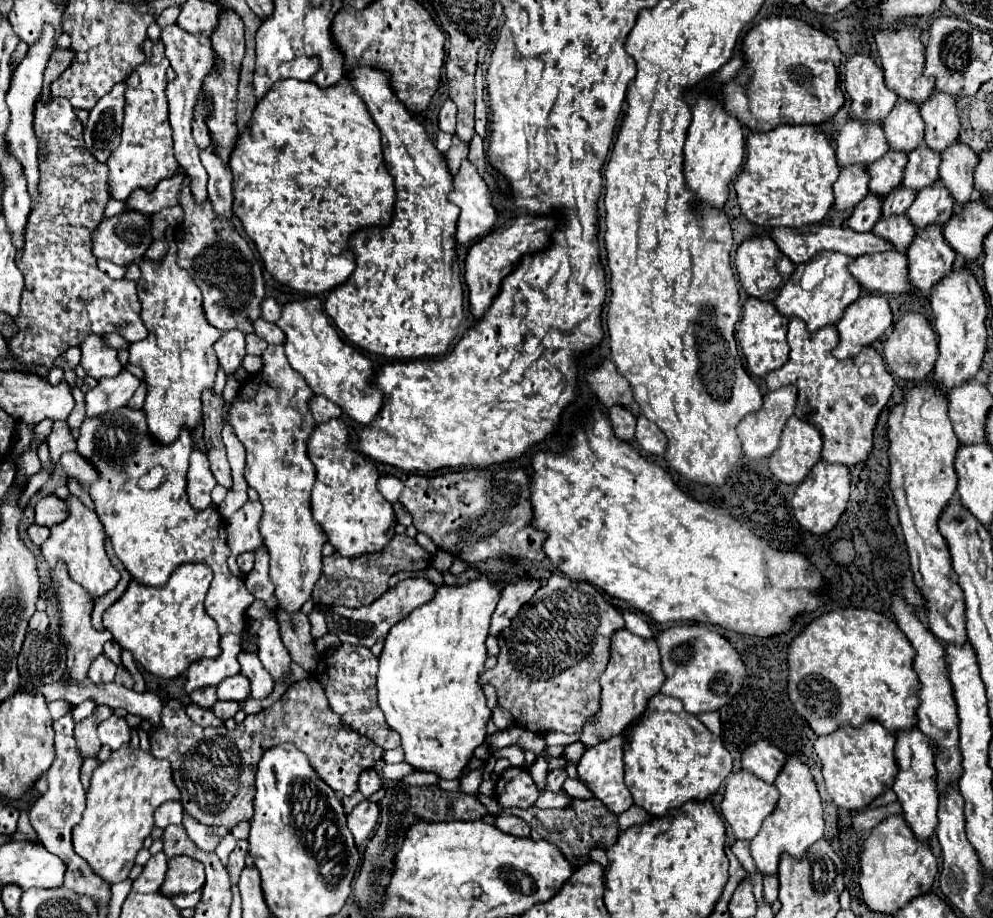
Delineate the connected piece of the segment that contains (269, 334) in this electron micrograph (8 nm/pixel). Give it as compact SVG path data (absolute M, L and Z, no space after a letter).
M257 319L253 323L255 327L255 333L265 339L267 343L283 343L285 341L285 333L275 325L275 323L267 323L265 319Z

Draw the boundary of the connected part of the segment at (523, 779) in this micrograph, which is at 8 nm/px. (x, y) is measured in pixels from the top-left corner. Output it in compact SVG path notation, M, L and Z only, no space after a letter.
M509 767L495 785L495 799L501 807L531 807L537 797L539 789L525 767Z

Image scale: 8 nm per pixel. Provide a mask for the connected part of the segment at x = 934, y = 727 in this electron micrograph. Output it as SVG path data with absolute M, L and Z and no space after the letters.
M893 595L893 617L899 625L899 629L907 635L907 639L911 641L913 649L917 651L913 667L921 679L921 707L917 709L917 717L919 717L919 729L929 735L933 741L937 741L937 747L941 753L937 753L937 777L939 781L949 785L955 785L957 779L961 777L961 753L957 747L957 739L959 739L959 717L957 717L957 705L953 699L953 687L949 683L947 677L947 665L945 665L945 649L941 645L941 641L925 627L925 623L913 613L913 609L899 597Z

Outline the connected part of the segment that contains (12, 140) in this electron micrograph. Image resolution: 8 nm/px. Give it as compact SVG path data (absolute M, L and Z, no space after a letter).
M45 25L45 33L41 35L41 41L35 41L23 61L17 65L13 79L11 79L11 87L9 93L5 95L9 113L11 113L11 121L9 121L9 133L5 135L5 141L9 141L9 153L13 153L13 157L17 157L23 163L24 173L27 179L27 190L31 195L31 201L37 201L37 181L39 181L39 163L37 163L37 137L33 137L33 105L41 93L41 83L43 83L43 71L47 67L47 61L51 57L55 49L53 43L53 25Z

